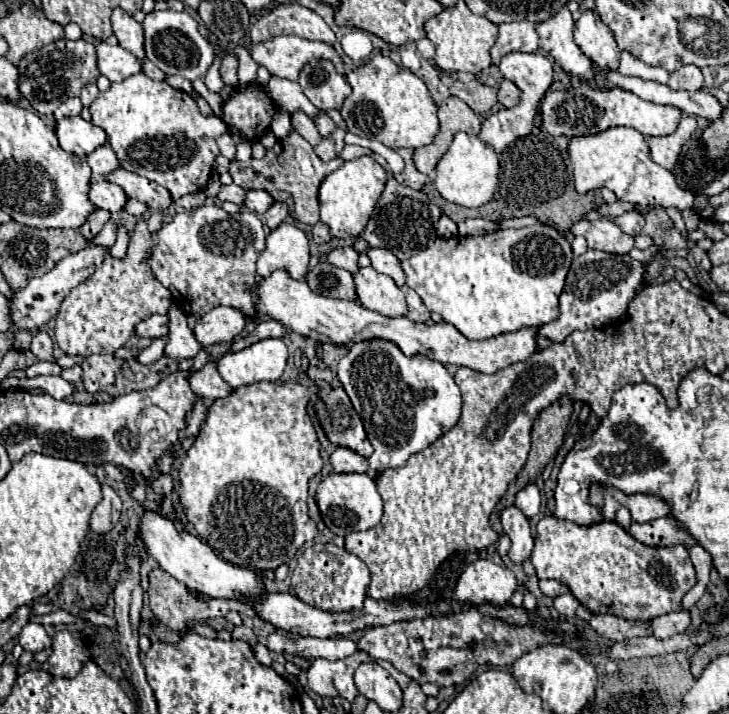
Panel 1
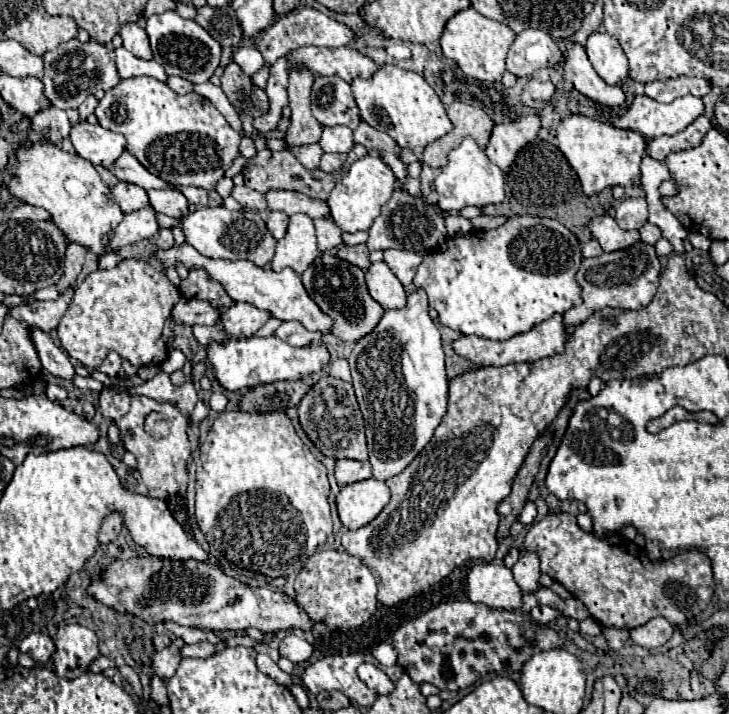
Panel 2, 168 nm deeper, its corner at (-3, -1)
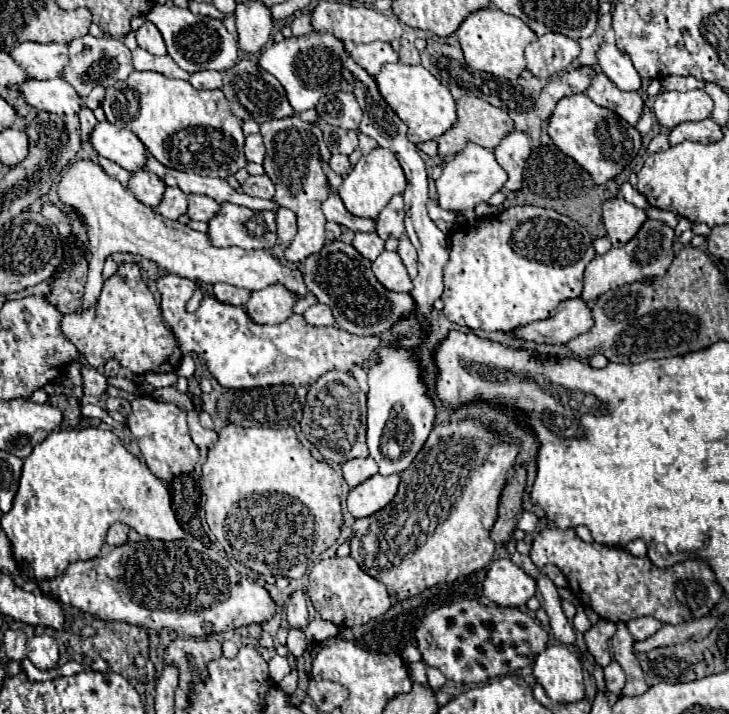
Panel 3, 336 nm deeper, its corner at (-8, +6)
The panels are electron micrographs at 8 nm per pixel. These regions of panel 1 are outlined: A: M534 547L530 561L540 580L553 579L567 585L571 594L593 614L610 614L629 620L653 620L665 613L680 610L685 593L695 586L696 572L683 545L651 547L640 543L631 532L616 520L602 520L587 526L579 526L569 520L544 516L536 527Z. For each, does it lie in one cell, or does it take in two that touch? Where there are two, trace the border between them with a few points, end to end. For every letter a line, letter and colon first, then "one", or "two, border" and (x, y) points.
A: one

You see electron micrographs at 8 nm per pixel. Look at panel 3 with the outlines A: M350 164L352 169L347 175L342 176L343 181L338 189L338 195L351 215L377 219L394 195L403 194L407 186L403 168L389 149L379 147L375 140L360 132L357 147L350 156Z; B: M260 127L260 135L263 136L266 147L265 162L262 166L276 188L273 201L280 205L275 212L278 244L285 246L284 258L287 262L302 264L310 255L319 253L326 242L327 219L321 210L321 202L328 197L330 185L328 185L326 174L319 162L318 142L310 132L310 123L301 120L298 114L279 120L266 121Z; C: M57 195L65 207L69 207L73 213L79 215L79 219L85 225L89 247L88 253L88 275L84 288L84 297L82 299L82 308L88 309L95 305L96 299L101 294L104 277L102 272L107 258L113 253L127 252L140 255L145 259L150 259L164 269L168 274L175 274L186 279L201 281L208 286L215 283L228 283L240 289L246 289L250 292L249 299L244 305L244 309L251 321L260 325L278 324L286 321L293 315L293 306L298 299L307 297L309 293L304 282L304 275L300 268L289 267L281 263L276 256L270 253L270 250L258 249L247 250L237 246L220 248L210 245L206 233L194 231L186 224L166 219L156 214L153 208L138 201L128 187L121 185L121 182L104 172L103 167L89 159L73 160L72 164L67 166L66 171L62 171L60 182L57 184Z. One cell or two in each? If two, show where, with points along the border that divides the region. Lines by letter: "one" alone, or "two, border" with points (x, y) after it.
A: two, border (378, 146), (364, 154), (352, 166)
B: two, border (280, 206), (285, 206), (294, 214), (297, 226), (293, 238), (286, 246)
C: two, border (250, 292), (270, 284), (280, 283), (297, 299)

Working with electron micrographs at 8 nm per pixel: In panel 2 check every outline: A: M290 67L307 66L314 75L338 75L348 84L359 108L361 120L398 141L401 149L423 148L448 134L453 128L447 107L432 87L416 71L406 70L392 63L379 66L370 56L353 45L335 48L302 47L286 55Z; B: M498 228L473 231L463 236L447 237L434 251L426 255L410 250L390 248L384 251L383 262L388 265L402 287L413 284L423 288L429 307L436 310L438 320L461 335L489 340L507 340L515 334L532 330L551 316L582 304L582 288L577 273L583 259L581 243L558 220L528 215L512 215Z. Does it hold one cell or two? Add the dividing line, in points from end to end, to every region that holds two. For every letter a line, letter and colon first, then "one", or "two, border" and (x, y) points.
A: two, border (379, 66), (372, 75), (366, 78), (357, 77), (350, 83)
B: two, border (423, 255), (413, 276), (413, 283)

